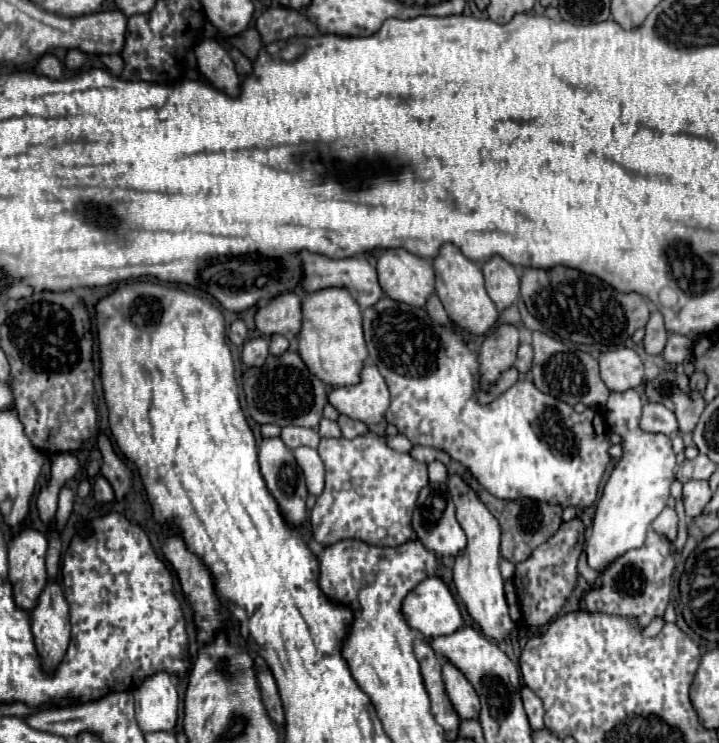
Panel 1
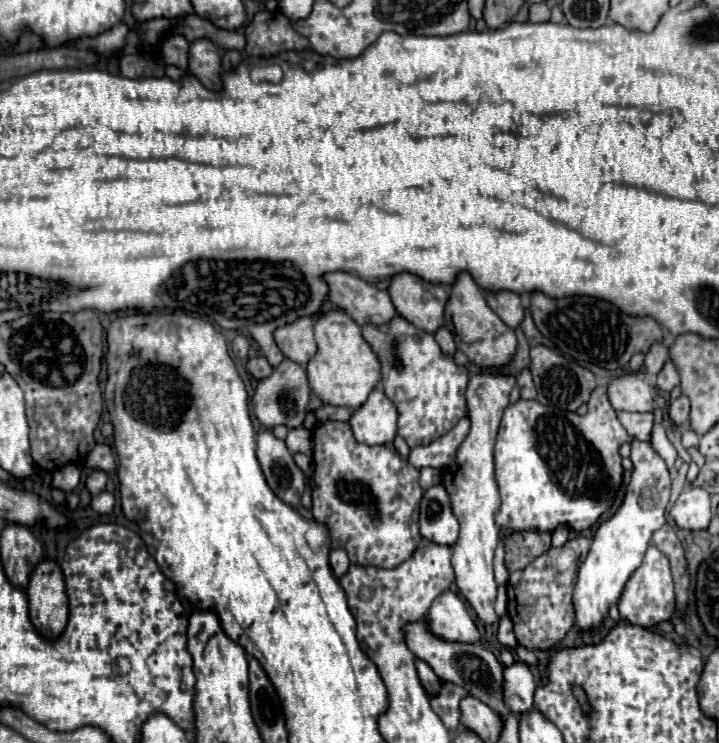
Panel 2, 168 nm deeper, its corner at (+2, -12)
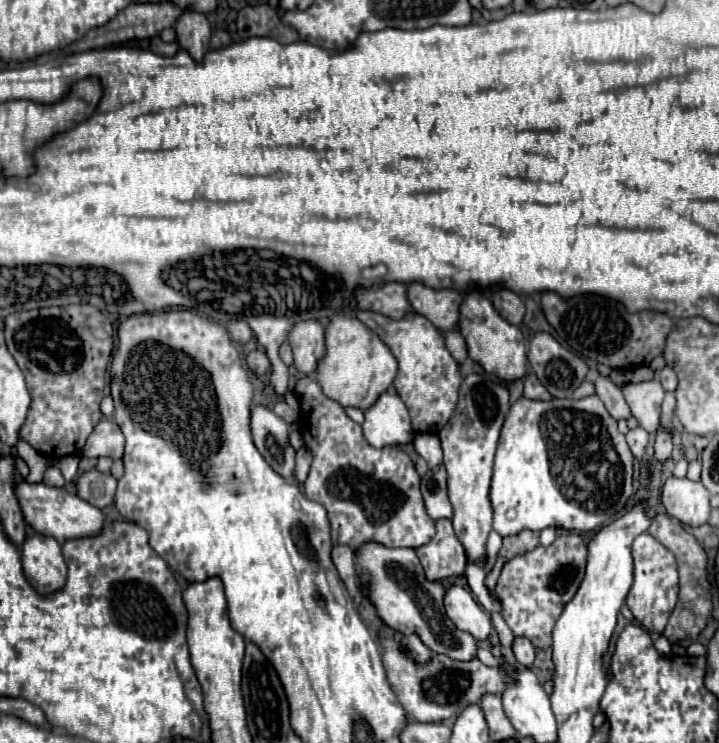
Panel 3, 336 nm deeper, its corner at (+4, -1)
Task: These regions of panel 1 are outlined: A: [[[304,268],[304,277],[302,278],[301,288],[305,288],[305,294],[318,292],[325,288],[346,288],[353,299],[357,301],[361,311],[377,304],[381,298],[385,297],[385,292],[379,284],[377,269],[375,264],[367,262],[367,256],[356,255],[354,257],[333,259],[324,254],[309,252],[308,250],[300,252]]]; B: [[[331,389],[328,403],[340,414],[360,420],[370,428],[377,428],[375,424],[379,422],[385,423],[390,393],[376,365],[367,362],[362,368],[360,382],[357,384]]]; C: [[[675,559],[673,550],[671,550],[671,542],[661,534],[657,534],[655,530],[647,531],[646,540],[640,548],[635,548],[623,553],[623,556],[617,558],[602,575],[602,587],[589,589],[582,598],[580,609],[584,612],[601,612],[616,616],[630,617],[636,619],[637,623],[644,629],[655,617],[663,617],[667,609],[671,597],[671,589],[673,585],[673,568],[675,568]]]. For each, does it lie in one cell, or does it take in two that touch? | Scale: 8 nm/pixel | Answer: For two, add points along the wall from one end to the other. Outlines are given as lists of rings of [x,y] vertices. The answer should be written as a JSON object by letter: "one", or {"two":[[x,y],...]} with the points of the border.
{"A":"one","B":"one","C":"one"}

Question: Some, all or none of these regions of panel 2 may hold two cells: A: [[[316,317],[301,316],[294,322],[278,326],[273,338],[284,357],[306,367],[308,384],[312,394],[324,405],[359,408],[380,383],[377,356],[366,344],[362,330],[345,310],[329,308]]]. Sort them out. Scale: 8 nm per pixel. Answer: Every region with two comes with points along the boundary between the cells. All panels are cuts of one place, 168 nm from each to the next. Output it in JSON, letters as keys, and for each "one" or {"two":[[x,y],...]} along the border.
{"A":{"two":[[314,317],[313,339],[316,351],[308,360],[306,366]]}}

